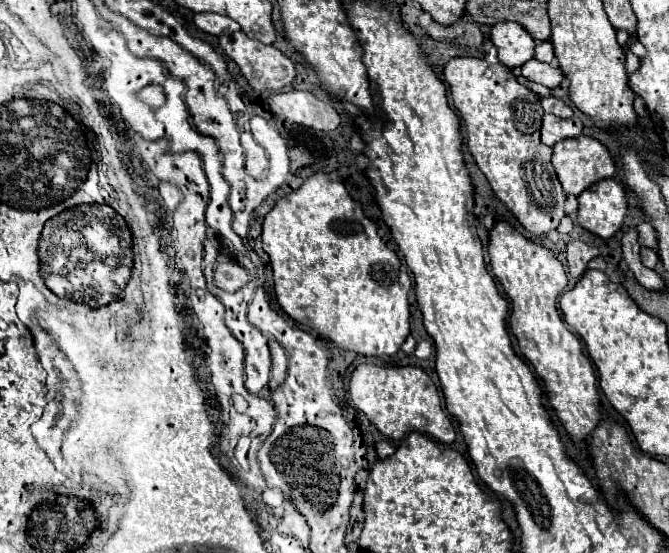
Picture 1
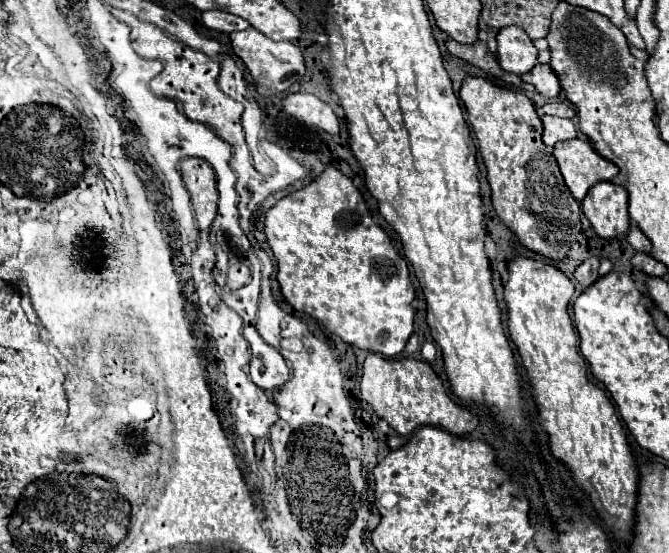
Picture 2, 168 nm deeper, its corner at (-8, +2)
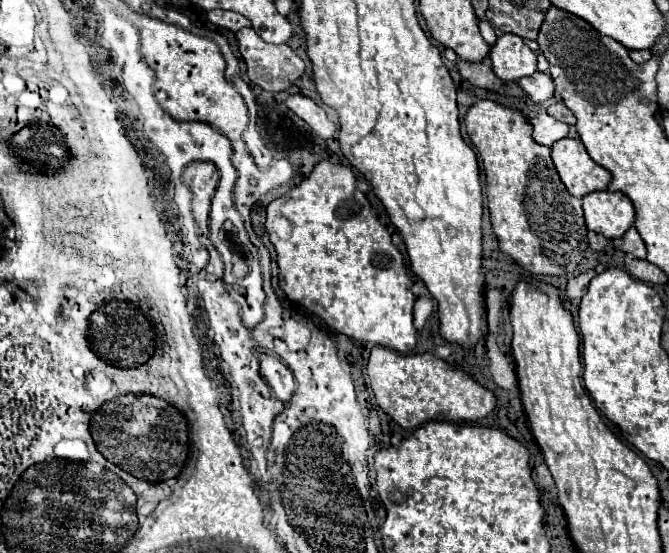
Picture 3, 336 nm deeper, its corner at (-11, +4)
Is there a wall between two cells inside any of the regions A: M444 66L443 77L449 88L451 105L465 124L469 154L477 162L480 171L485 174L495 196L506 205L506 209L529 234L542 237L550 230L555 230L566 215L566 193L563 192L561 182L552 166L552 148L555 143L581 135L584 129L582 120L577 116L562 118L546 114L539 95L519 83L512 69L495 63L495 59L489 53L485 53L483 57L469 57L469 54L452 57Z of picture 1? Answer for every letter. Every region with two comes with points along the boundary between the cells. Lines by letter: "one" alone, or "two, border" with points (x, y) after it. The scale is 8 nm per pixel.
A: two, border (546, 114), (542, 117), (539, 137), (551, 148)

